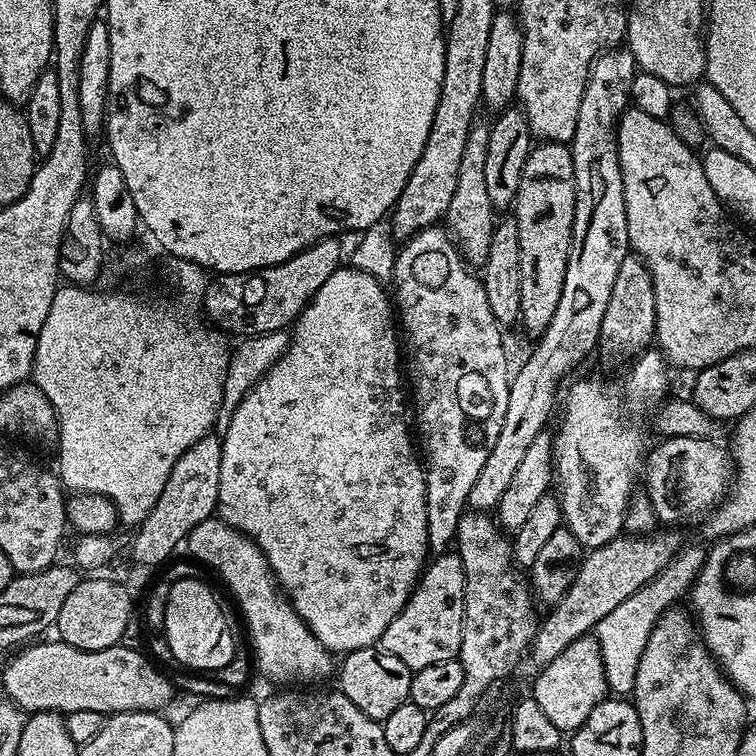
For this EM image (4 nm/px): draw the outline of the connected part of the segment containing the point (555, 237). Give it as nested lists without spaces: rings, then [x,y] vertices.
[[[540,142],[529,151],[516,195],[514,219],[522,254],[520,324],[528,332],[543,334],[562,299],[562,284],[566,282],[566,266],[572,245],[572,224],[577,219],[574,166],[568,144]]]

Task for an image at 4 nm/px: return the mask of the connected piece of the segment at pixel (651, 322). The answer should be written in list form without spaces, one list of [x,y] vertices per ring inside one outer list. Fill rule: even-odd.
[[[635,254],[622,258],[614,291],[606,305],[606,315],[600,327],[599,351],[616,360],[635,358],[653,343],[656,335],[656,307],[654,306],[654,282],[648,265]],[[628,356],[628,357],[627,357]]]

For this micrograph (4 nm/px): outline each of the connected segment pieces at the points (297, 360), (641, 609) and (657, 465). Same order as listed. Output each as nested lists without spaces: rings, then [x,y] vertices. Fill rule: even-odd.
[[[342,266],[334,270],[334,274],[322,282],[322,290],[314,294],[312,301],[300,313],[300,319],[291,329],[288,349],[245,394],[240,405],[227,417],[228,429],[222,432],[222,478],[218,482],[219,519],[247,534],[258,545],[292,609],[304,619],[314,638],[318,638],[318,642],[322,642],[322,646],[333,654],[347,654],[379,645],[386,626],[394,622],[396,615],[412,596],[412,589],[420,579],[420,573],[424,571],[430,556],[426,469],[414,443],[409,413],[408,416],[404,413],[404,392],[400,389],[400,344],[396,341],[398,316],[393,301],[389,293],[388,296],[384,293],[384,288],[381,281],[357,268]]]
[[[681,547],[668,565],[655,576],[642,590],[630,594],[626,602],[621,602],[617,608],[610,610],[602,622],[598,622],[594,629],[594,637],[604,658],[605,674],[609,685],[616,684],[624,690],[630,690],[638,674],[638,662],[642,662],[642,650],[646,650],[646,642],[652,633],[652,627],[658,622],[660,613],[673,607],[680,595],[687,593],[698,578],[704,565],[705,549]]]
[[[669,436],[648,456],[646,491],[657,521],[664,526],[696,524],[720,506],[734,476],[732,457],[719,448],[715,439]]]

